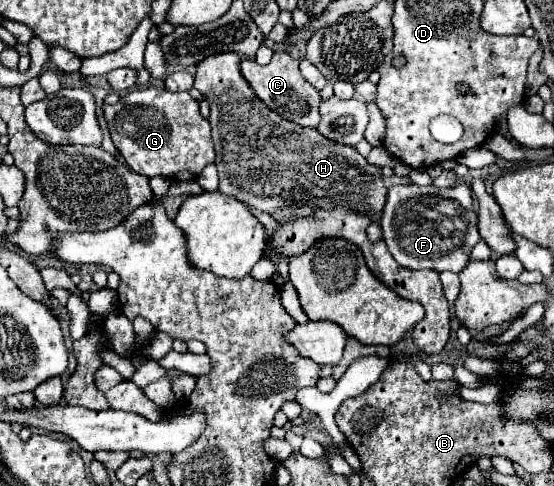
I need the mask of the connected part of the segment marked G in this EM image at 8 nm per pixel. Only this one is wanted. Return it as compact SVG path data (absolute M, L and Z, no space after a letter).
M166 88L134 90L114 106L104 104L104 116L114 146L136 174L164 176L178 182L196 180L204 166L214 162L210 124L200 116L200 106L188 92L170 92Z

